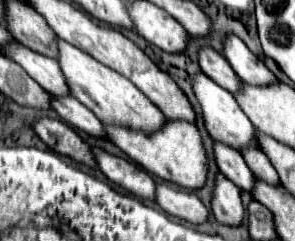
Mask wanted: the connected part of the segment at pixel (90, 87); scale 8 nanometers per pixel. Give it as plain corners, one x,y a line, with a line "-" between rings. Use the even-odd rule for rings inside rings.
58,40
58,50
58,64
66,76
72,96
76,96
88,110
100,116
102,124
124,124
124,128
136,128
136,132
158,132
158,128
166,124
166,118
156,108
156,104
152,104
132,82
128,82
128,78
64,40

